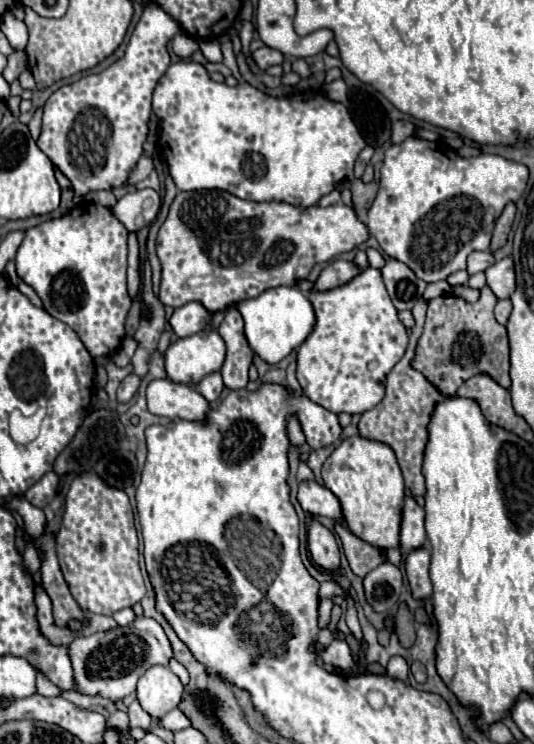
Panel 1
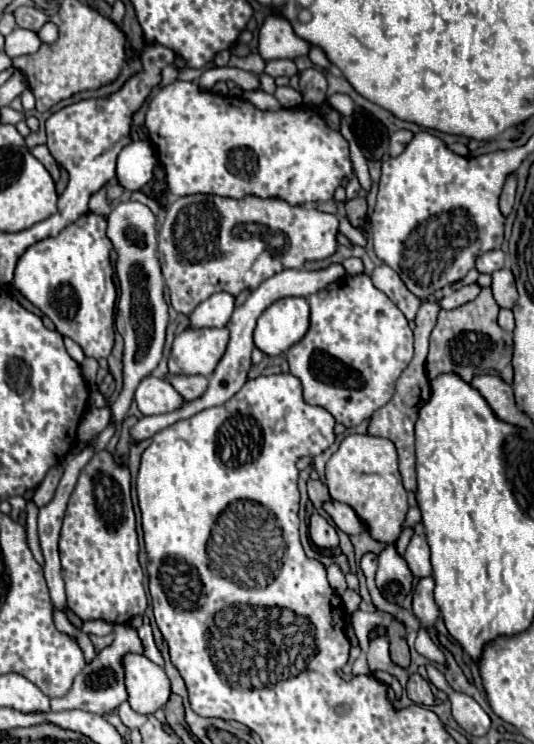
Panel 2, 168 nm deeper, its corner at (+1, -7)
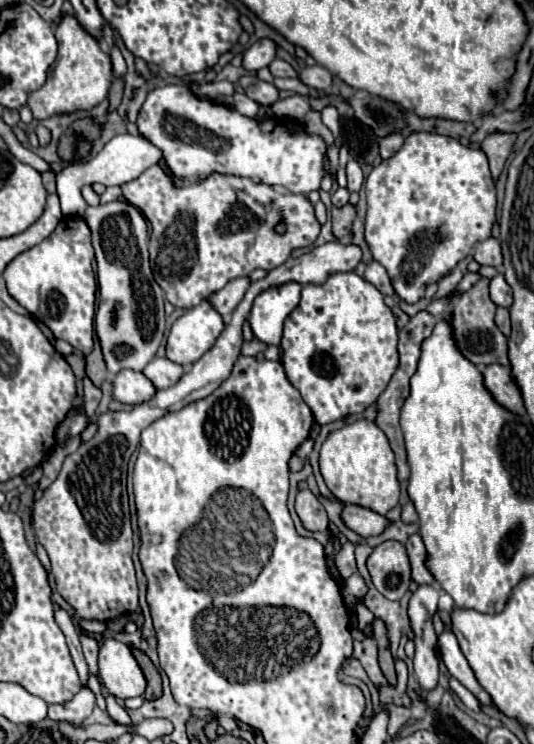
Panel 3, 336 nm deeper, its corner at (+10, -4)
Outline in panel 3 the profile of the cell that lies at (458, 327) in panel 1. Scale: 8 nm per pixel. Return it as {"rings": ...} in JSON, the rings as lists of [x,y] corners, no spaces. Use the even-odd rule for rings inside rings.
{"rings":[[[481,278],[479,282],[473,284],[469,292],[459,296],[453,306],[451,306],[451,328],[453,328],[453,338],[459,348],[459,352],[473,362],[475,366],[489,366],[489,364],[503,364],[509,366],[507,360],[507,338],[501,334],[501,330],[495,326],[495,304],[489,298],[489,280]]]}

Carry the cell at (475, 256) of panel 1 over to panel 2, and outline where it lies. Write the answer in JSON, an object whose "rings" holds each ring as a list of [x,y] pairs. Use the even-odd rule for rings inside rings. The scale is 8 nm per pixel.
{"rings":[[[492,249],[492,251],[478,257],[476,269],[480,273],[494,273],[494,271],[504,267],[504,257],[506,257],[506,253],[502,249]]]}

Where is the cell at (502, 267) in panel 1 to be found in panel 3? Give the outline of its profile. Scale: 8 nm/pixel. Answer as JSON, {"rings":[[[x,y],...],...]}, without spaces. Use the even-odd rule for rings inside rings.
{"rings":[[[501,272],[491,278],[491,282],[489,282],[489,294],[491,294],[491,300],[493,300],[497,306],[509,308],[509,306],[513,304],[511,288],[509,288],[509,284],[505,282],[505,276],[503,276]]]}

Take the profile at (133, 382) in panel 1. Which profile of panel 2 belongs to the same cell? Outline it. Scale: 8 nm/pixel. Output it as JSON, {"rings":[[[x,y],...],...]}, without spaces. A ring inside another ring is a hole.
{"rings":[[[90,407],[78,425],[78,439],[82,443],[92,441],[108,427],[108,423],[110,423],[110,409],[108,407],[102,407],[102,409]]]}

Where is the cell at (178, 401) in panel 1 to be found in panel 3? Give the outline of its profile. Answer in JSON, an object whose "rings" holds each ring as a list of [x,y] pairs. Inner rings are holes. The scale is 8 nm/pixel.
{"rings":[[[121,370],[113,378],[113,396],[123,404],[129,404],[129,406],[143,404],[145,400],[153,398],[153,392],[157,392],[157,388],[143,372]]]}

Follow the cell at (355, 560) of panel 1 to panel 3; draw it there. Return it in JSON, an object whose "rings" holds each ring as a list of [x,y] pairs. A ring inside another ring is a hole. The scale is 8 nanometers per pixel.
{"rings":[[[449,678],[449,686],[451,686],[451,690],[463,700],[463,704],[467,706],[467,708],[471,708],[471,710],[475,710],[475,712],[479,712],[479,702],[477,702],[477,698],[457,680],[457,678]]]}

